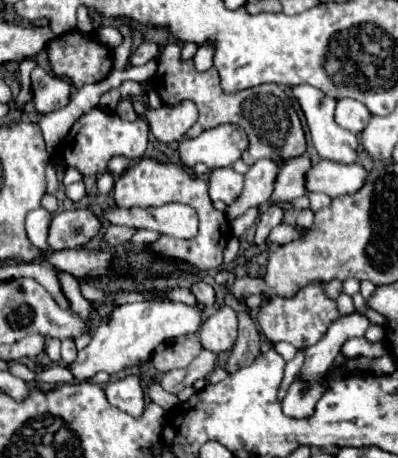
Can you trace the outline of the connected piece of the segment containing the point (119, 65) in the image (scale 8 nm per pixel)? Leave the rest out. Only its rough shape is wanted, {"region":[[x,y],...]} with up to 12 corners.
{"region":[[128,26],[120,28],[124,42],[112,50],[112,64],[124,70],[130,58],[132,38]]}

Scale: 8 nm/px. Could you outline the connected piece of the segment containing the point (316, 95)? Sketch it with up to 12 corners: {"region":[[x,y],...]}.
{"region":[[294,86],[320,158],[358,160],[358,136],[340,128],[336,100]]}

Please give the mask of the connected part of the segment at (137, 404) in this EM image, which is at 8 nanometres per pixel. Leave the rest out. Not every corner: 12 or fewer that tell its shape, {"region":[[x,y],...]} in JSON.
{"region":[[124,376],[104,386],[112,406],[140,418],[141,379]]}

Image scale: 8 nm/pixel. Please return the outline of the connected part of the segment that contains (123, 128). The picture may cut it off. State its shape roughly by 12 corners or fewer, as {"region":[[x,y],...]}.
{"region":[[96,108],[82,114],[56,156],[82,176],[112,156],[140,160],[148,124]]}

